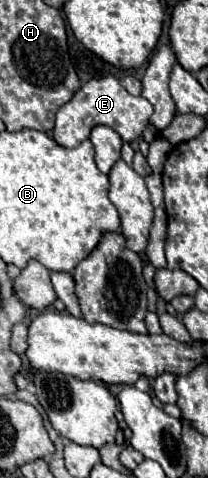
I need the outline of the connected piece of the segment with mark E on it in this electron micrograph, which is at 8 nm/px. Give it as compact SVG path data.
M107 75L101 79L87 81L71 97L71 101L67 101L65 105L59 107L59 111L55 115L52 135L53 139L63 147L77 147L81 141L89 139L89 133L95 125L107 125L107 127L115 129L123 141L133 141L145 131L151 113L153 113L153 107L149 105L149 101L145 101L143 97L135 97L135 95L127 93L121 87L119 78Z

